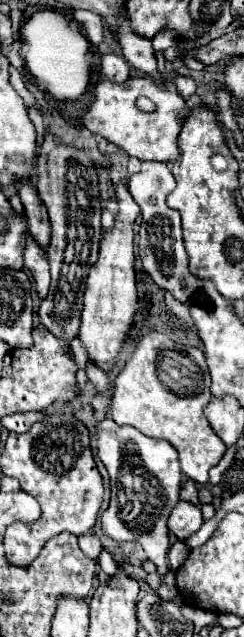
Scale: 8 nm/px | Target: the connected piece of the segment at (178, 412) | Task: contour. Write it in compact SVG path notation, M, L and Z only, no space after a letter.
M150 332L138 342L134 356L116 376L110 412L112 420L120 426L134 426L150 438L168 440L180 454L182 474L198 484L206 484L208 470L214 468L226 452L224 442L214 434L204 416L210 398L210 374L204 352L178 344L166 334Z

